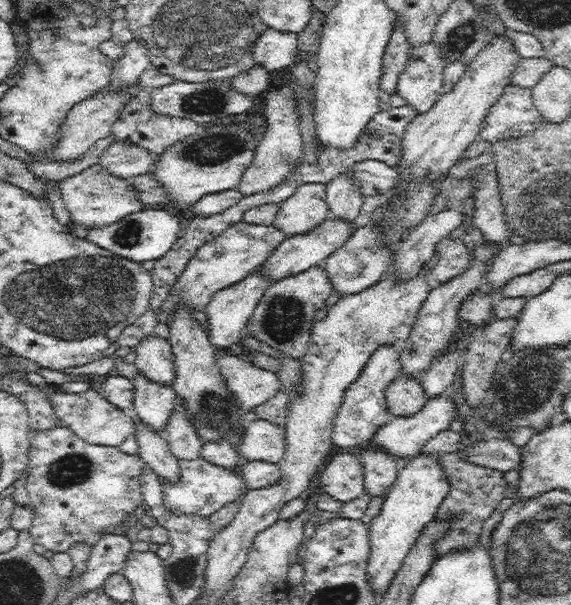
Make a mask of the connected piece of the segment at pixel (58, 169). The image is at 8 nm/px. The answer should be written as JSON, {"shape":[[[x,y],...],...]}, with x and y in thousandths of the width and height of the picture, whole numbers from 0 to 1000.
{"shape":[[[191,221],[180,230],[166,235],[142,260],[124,263],[124,266],[75,266],[68,269],[51,269],[47,278],[65,294],[72,294],[79,301],[89,301],[98,309],[116,293],[142,286],[147,279],[166,273],[173,266],[177,253],[194,240],[203,230],[196,221]]]}

